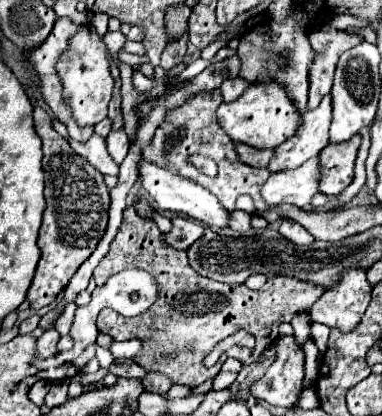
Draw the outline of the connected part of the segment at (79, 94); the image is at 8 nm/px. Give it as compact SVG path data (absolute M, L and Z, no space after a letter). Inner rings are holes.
M82 24L78 32L70 36L66 50L58 58L56 70L62 82L62 96L64 102L70 106L70 112L78 126L94 126L106 118L114 86L114 80L110 76L110 62L112 54L104 44L104 38L94 30L92 24Z

